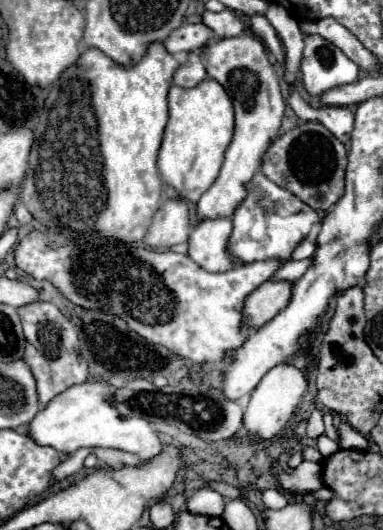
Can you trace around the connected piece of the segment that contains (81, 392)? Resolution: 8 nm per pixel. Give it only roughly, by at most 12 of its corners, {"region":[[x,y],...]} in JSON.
{"region":[[106,380],[70,386],[30,422],[40,446],[70,454],[162,448],[144,418],[124,418]]}

